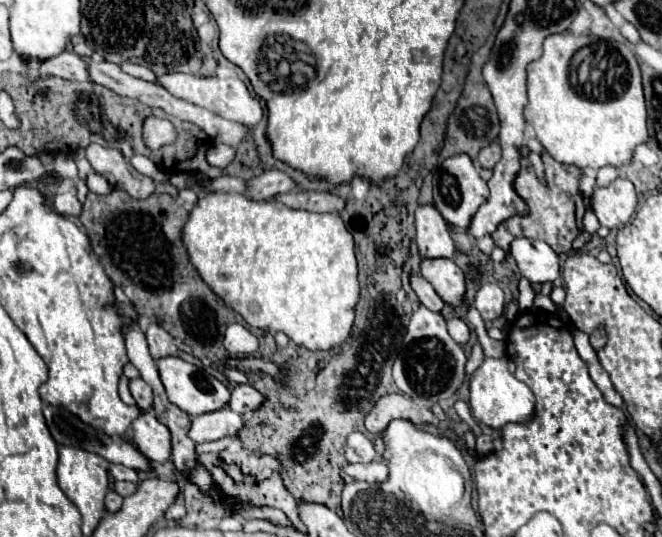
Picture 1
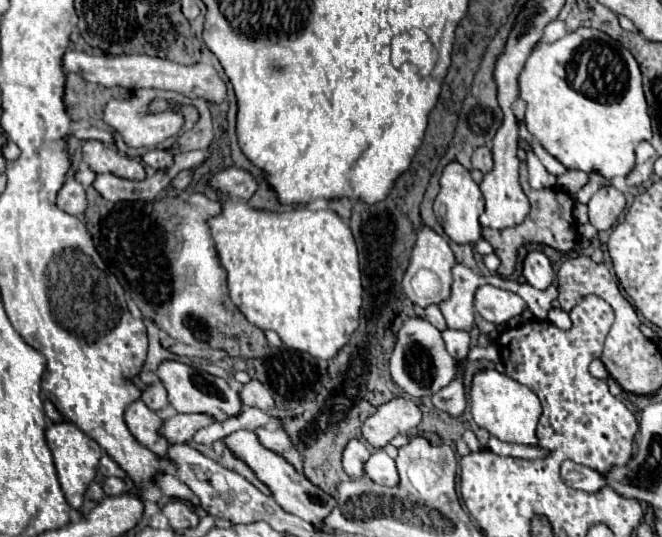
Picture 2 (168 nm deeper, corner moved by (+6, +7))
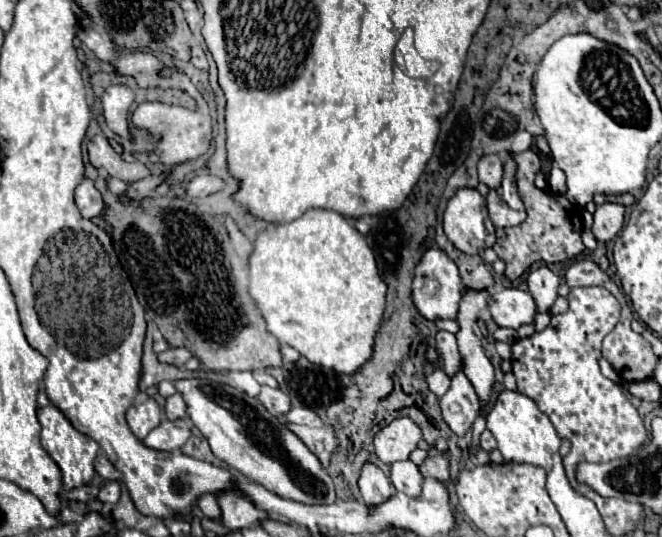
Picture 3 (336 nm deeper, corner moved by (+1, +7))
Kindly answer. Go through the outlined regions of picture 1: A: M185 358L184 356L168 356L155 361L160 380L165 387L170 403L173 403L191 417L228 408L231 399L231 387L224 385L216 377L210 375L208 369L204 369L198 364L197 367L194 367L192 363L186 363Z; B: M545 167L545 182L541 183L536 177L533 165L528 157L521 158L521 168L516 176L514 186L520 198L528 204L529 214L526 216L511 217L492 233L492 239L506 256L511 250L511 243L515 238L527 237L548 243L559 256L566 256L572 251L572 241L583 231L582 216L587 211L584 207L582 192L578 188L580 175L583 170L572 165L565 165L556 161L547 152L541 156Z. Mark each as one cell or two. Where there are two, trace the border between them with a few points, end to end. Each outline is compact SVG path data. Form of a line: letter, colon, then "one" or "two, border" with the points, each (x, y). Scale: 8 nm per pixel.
A: one
B: one

